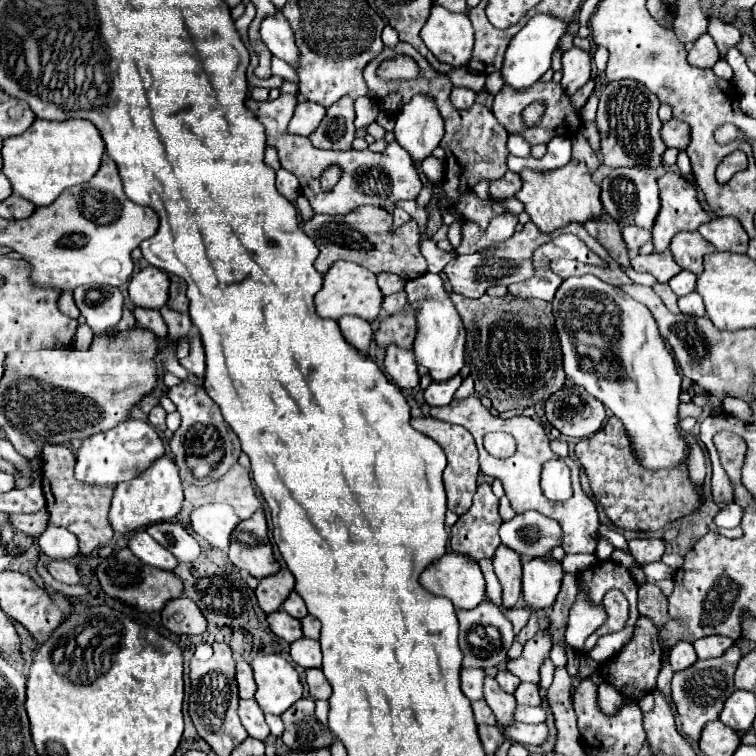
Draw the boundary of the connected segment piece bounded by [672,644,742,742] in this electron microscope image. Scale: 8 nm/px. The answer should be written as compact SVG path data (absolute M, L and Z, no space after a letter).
M734 644L732 648L728 648L728 652L724 652L724 656L718 656L712 660L696 660L696 664L692 668L686 668L684 672L676 672L672 676L672 698L678 706L682 730L694 742L700 740L700 732L702 732L704 724L718 718L718 714L724 708L724 702L736 690L734 688L734 672L742 658L742 654L738 656L738 650L740 648Z

